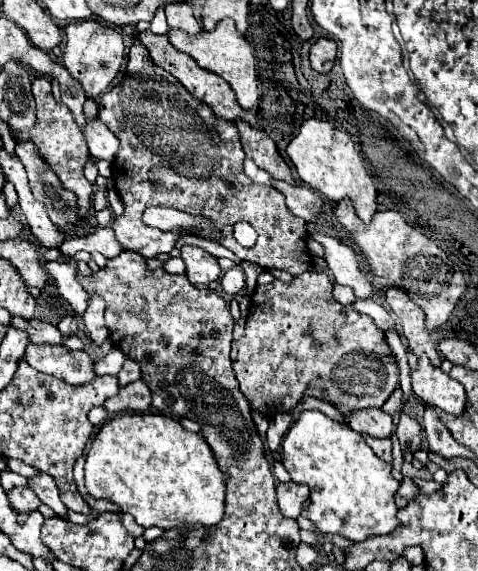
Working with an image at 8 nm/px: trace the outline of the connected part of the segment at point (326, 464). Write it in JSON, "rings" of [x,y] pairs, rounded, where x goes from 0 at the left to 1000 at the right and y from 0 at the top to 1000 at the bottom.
{"rings":[[[638,720],[596,758],[588,783],[592,814],[609,839],[651,856],[642,905],[672,933],[709,933],[726,944],[759,947],[839,923],[826,884],[826,863],[839,846],[818,832],[818,811],[797,807],[734,748],[692,737],[672,720]]]}

